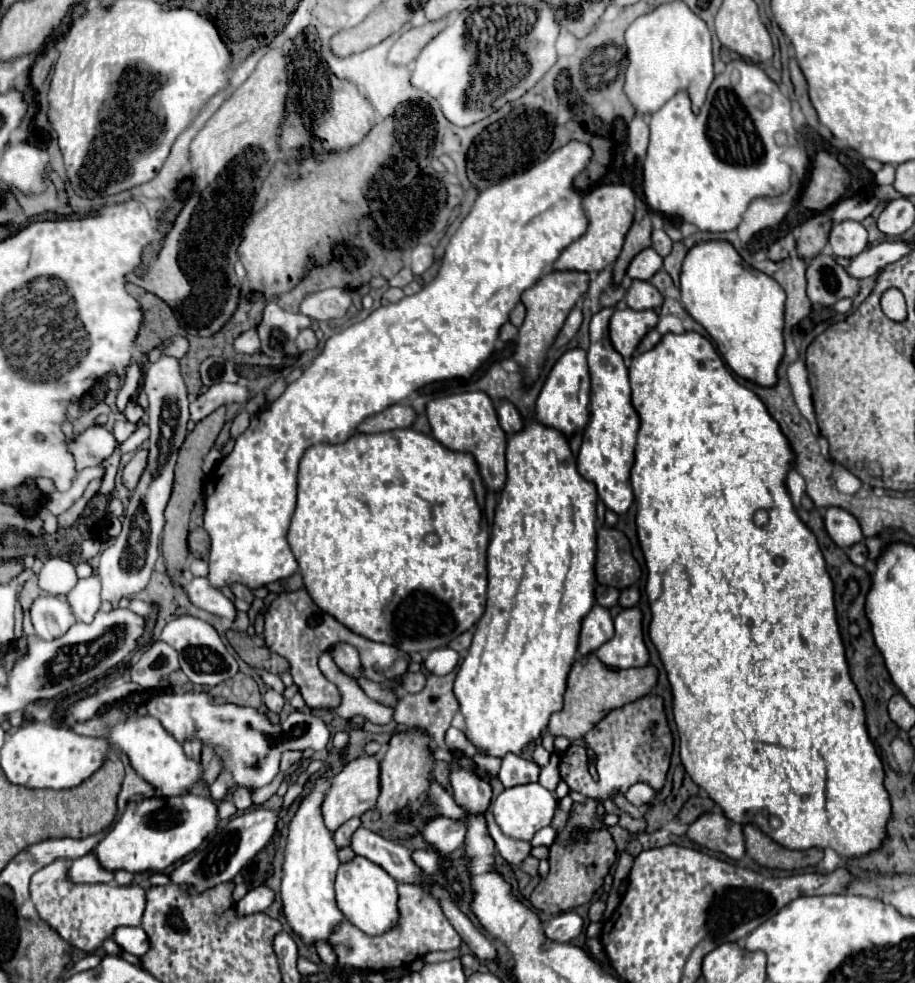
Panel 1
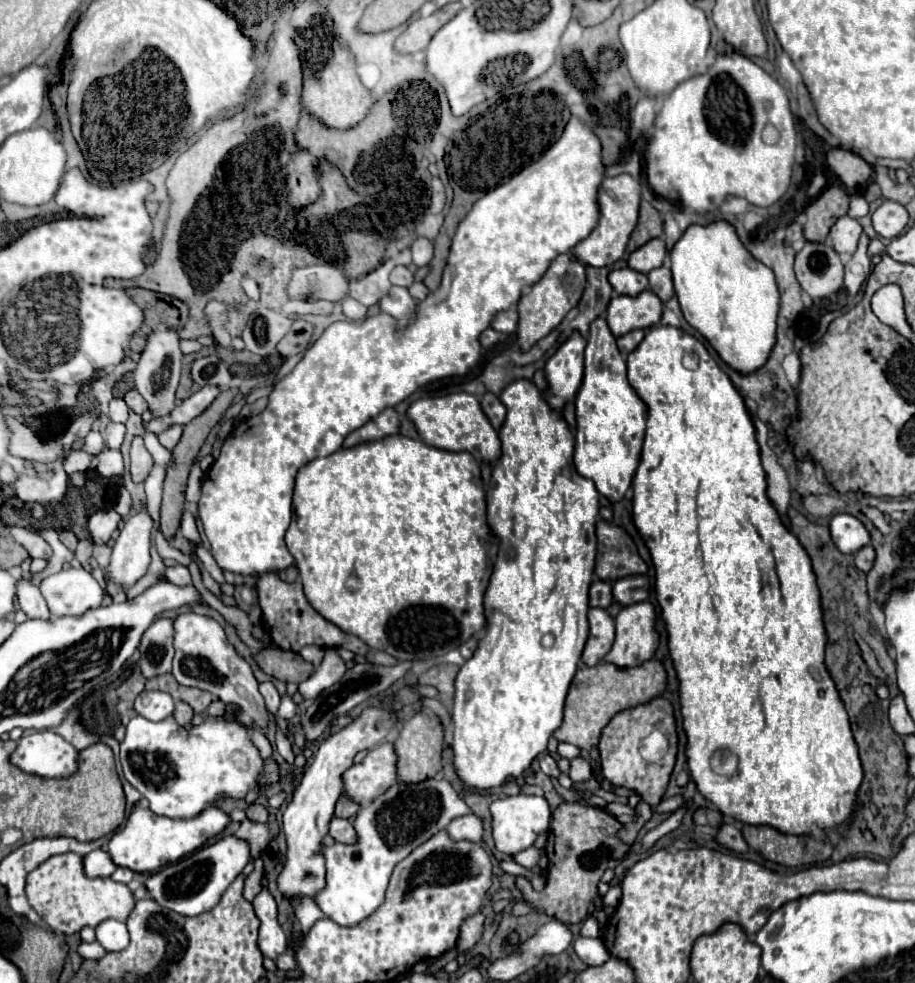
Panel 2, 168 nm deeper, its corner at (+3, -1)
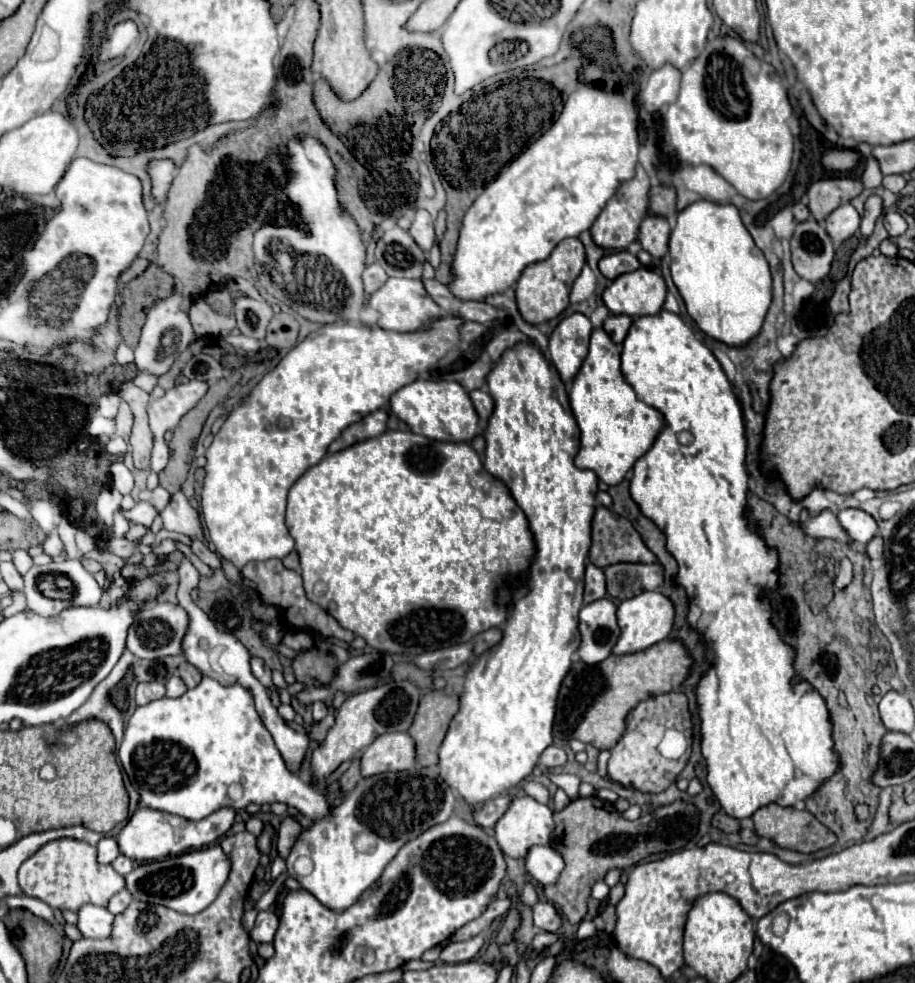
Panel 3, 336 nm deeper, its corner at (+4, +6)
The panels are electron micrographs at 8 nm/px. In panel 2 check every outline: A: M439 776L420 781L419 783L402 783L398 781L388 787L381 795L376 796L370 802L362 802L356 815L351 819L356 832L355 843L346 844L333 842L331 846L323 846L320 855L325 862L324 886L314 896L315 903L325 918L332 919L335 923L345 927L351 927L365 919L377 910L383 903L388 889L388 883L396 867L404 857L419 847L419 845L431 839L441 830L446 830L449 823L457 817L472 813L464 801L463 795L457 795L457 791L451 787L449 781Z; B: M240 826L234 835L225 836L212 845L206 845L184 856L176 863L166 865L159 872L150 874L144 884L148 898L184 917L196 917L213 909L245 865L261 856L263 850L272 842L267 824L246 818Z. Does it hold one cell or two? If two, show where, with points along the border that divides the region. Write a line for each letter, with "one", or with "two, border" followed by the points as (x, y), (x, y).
A: one
B: two, border (235, 834), (236, 837), (241, 838), (247, 843), (250, 859)

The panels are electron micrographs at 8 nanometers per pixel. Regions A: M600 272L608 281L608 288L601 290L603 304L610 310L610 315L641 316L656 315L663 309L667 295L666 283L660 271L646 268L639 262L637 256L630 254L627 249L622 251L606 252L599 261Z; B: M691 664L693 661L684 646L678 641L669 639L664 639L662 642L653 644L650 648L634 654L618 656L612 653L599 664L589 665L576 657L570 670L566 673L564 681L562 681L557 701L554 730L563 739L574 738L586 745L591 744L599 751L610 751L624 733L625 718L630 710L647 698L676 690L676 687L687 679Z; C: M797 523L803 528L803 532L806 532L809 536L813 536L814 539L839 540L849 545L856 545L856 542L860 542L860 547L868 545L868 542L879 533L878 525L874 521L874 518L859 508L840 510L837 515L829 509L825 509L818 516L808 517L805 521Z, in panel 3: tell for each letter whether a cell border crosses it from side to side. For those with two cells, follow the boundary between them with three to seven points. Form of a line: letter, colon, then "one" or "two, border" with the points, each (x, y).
A: two, border (641, 266), (632, 271), (622, 273), (608, 282)
B: one
C: two, border (837, 515), (839, 525), (852, 544)

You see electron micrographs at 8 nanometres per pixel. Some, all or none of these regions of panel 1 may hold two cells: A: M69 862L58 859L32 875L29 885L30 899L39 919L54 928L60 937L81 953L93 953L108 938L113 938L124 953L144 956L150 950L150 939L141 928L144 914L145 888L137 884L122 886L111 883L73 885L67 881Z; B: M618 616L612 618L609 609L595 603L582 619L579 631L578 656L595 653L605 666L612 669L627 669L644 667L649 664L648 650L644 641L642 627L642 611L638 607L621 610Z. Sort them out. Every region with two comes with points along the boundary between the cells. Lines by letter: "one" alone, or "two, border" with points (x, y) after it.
A: two, border (140, 927), (122, 925), (113, 933), (113, 937)
B: two, border (613, 618), (613, 634), (595, 652)

